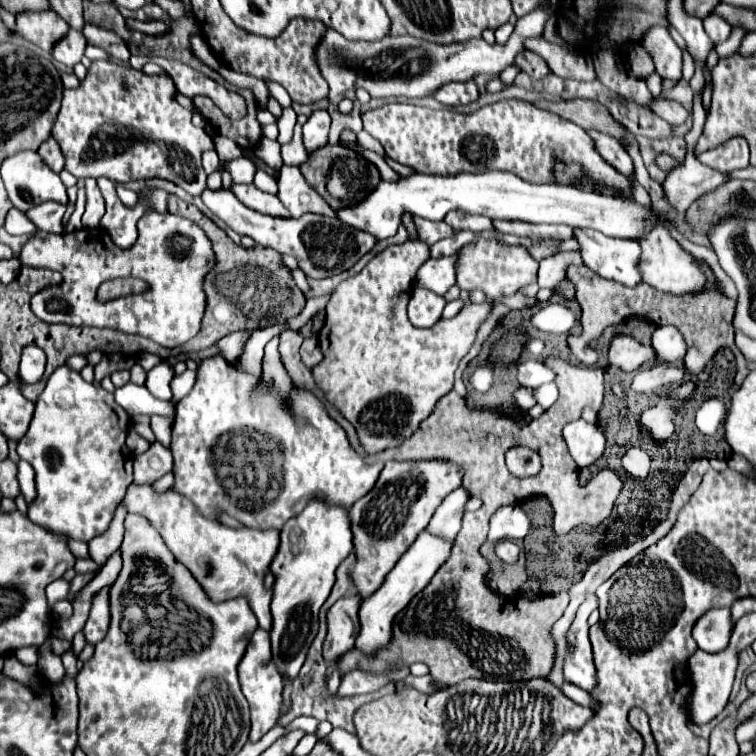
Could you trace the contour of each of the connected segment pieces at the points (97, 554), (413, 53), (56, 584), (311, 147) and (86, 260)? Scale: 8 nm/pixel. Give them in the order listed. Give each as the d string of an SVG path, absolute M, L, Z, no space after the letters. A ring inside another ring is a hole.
M119 505L111 521L111 529L107 529L101 537L95 537L89 541L89 555L97 565L103 565L123 543L124 519L127 510L123 505Z
M329 29L317 47L321 75L329 83L329 109L337 109L341 99L355 101L355 89L363 87L375 99L383 97L429 97L441 85L451 81L469 81L477 73L501 73L513 65L515 55L523 51L523 37L513 33L505 45L489 45L483 39L451 45L435 45L415 37L383 37L381 41L349 41Z
M64 579L55 580L46 588L47 601L52 608L57 601L68 599L70 584Z
M315 111L303 125L303 145L307 153L313 153L327 145L331 117L327 111Z
M147 211L139 219L139 239L131 249L119 249L101 227L79 229L63 235L35 231L21 247L17 259L21 265L53 269L63 275L59 287L49 287L31 299L33 313L47 323L109 327L149 337L169 349L181 347L200 331L205 311L205 293L201 283L213 267L213 249L207 235L185 217ZM115 277L139 277L147 285L153 285L153 289L175 289L177 293L157 293L157 297L153 297L153 289L149 289L149 293L143 291L108 302L99 301L99 285ZM53 299L67 303L69 309L57 313L47 311L45 305Z

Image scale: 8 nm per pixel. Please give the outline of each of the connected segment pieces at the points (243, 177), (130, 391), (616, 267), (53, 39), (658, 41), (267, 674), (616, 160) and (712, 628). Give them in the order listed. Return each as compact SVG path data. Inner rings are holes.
M241 156L228 162L225 170L231 174L233 182L250 184L253 182L256 166L250 159Z
M127 383L113 393L115 401L133 417L133 415L173 415L173 401L155 399L147 387Z
M575 229L581 257L589 269L605 279L615 279L627 287L641 283L637 269L641 247L637 241L607 237L595 229Z
M53 9L43 13L19 13L17 15L17 33L27 41L35 43L43 51L51 51L61 37L69 31L69 25L53 13Z
M649 27L643 41L645 41L643 45L645 45L647 53L651 55L651 59L655 63L655 71L663 79L679 81L681 67L683 67L683 53L681 53L679 45L673 41L673 37L669 35L669 31L663 27Z
M257 629L249 641L249 647L245 651L245 657L239 663L239 681L241 681L241 689L243 695L249 701L249 709L251 709L251 733L249 733L249 741L259 741L275 723L281 711L281 703L283 703L283 679L277 671L277 667L273 665L273 657L271 657L271 643L269 643L269 633L263 629Z
M589 129L587 133L589 133L589 137L593 137L597 153L601 153L601 157L613 169L617 169L621 175L631 175L633 173L633 161L615 137L609 137L609 135L605 135L601 131L593 131L593 129Z
M717 607L717 609L709 609L697 619L693 627L693 639L697 641L699 649L717 653L729 645L731 631L733 631L731 609Z

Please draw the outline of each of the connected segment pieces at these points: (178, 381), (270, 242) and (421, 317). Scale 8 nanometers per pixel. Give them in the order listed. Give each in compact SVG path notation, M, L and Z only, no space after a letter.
M187 369L185 373L181 375L175 375L173 381L171 381L171 389L173 389L173 401L181 401L185 395L189 395L189 391L193 389L195 385L195 371Z
M207 189L201 195L201 199L235 233L249 235L255 239L257 245L275 249L281 255L285 255L285 253L293 255L297 259L299 269L311 279L325 279L325 277L331 277L331 275L351 269L377 243L377 239L373 235L361 233L359 229L353 229L335 217L307 213L299 219L277 219L277 217L269 217L269 215L257 213L257 211L245 207L233 193L227 193L227 191Z
M415 287L409 301L409 321L415 327L431 327L441 319L445 297L429 293L429 289Z

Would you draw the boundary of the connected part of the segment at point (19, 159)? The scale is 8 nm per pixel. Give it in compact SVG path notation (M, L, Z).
M19 151L15 155L11 155L9 159L3 161L1 167L1 177L5 181L5 189L9 193L11 203L19 209L19 211L29 211L31 207L45 203L45 201L57 201L61 205L67 205L67 193L65 193L65 185L61 183L59 175L53 173L43 159L39 157L37 151Z

